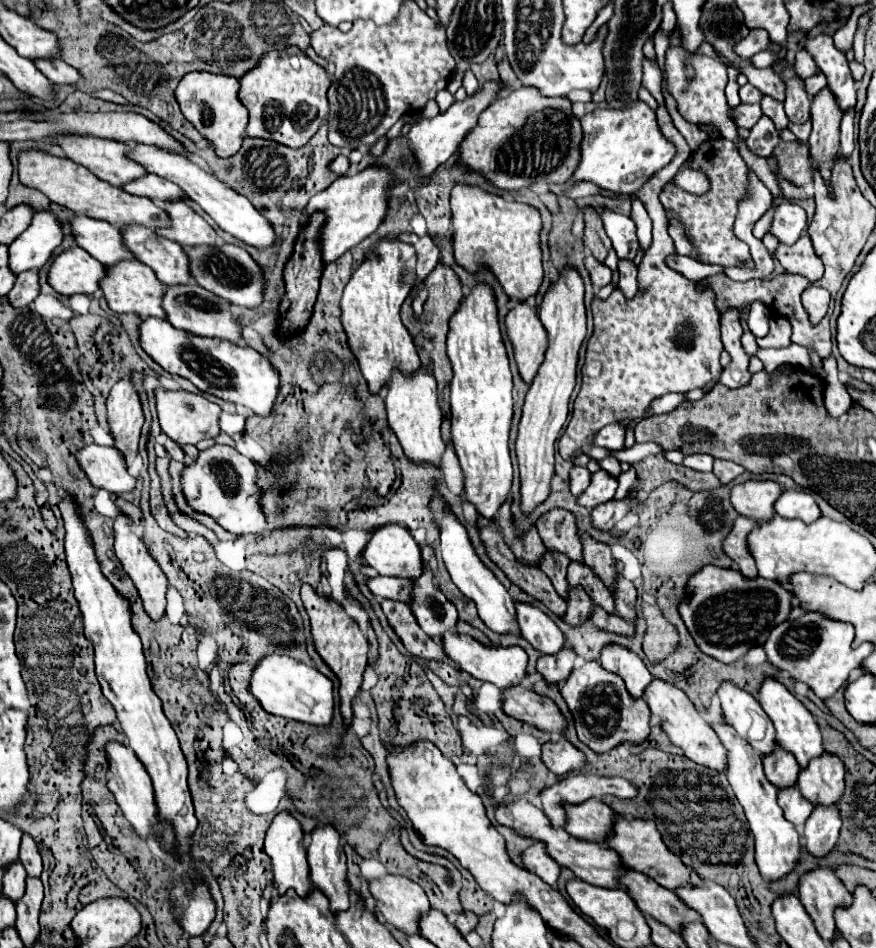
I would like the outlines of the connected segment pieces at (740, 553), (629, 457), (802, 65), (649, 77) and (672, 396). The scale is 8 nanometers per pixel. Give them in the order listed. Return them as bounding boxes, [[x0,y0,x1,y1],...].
[[724,516,758,578],[612,442,666,464],[796,50,816,78],[644,58,664,104],[642,393,685,420]]

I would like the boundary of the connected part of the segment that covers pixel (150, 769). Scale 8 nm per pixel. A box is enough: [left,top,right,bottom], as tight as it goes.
[58,494,198,856]

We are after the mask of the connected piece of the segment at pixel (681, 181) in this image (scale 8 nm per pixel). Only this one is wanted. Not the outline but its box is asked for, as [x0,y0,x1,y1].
[670,162,710,196]

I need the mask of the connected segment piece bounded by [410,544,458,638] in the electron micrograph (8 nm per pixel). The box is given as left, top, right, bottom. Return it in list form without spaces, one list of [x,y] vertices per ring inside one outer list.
[[[422,544],[422,560],[424,560],[424,572],[418,580],[414,580],[414,598],[412,598],[412,612],[420,624],[420,628],[430,638],[440,638],[440,632],[456,630],[458,624],[458,612],[456,606],[452,606],[450,600],[442,592],[438,592],[432,584],[432,572],[426,566],[428,558],[432,556],[432,548],[428,544]]]

